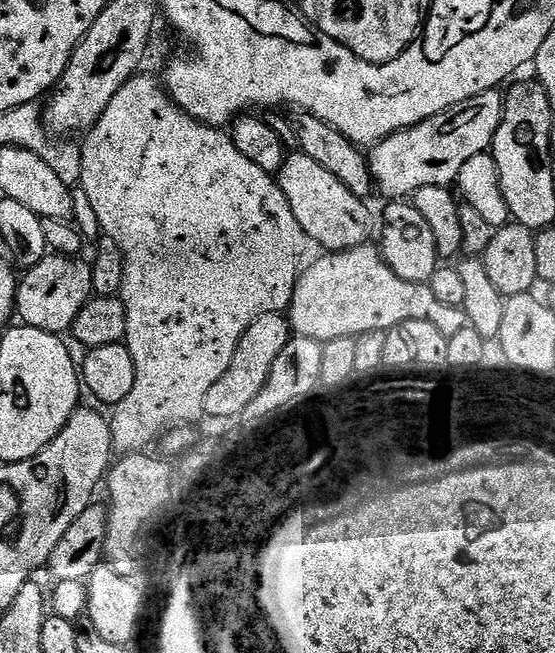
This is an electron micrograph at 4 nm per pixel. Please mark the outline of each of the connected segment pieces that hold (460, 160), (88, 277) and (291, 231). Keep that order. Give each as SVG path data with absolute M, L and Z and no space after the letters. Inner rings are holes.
M499 91L483 92L421 124L395 132L367 153L373 181L388 198L411 198L422 186L455 185L462 166L478 154L488 152L502 122L504 96ZM372 152L372 153L370 153Z
M49 254L19 277L15 315L21 325L57 334L71 329L80 311L94 296L91 267L82 261L80 258Z
M137 74L130 77L114 94L110 106L102 114L102 118L83 137L84 144L80 148L82 154L82 174L80 175L79 191L84 191L100 228L109 236L111 243L119 248L124 257L124 273L121 278L118 298L126 310L126 343L130 350L130 358L134 358L136 377L134 390L122 398L111 409L110 423L112 425L112 446L117 453L143 453L149 446L154 445L164 436L180 425L195 425L196 419L204 416L203 399L206 390L230 370L230 362L234 358L234 350L238 350L238 342L242 334L262 314L271 312L283 313L290 301L292 291L296 285L296 277L302 271L300 255L304 252L306 237L298 218L294 218L294 210L290 210L290 202L286 202L286 194L282 194L279 183L266 170L250 162L249 158L238 152L235 142L227 131L211 128L201 120L186 114L176 104L173 104L165 85L160 84L152 76Z

